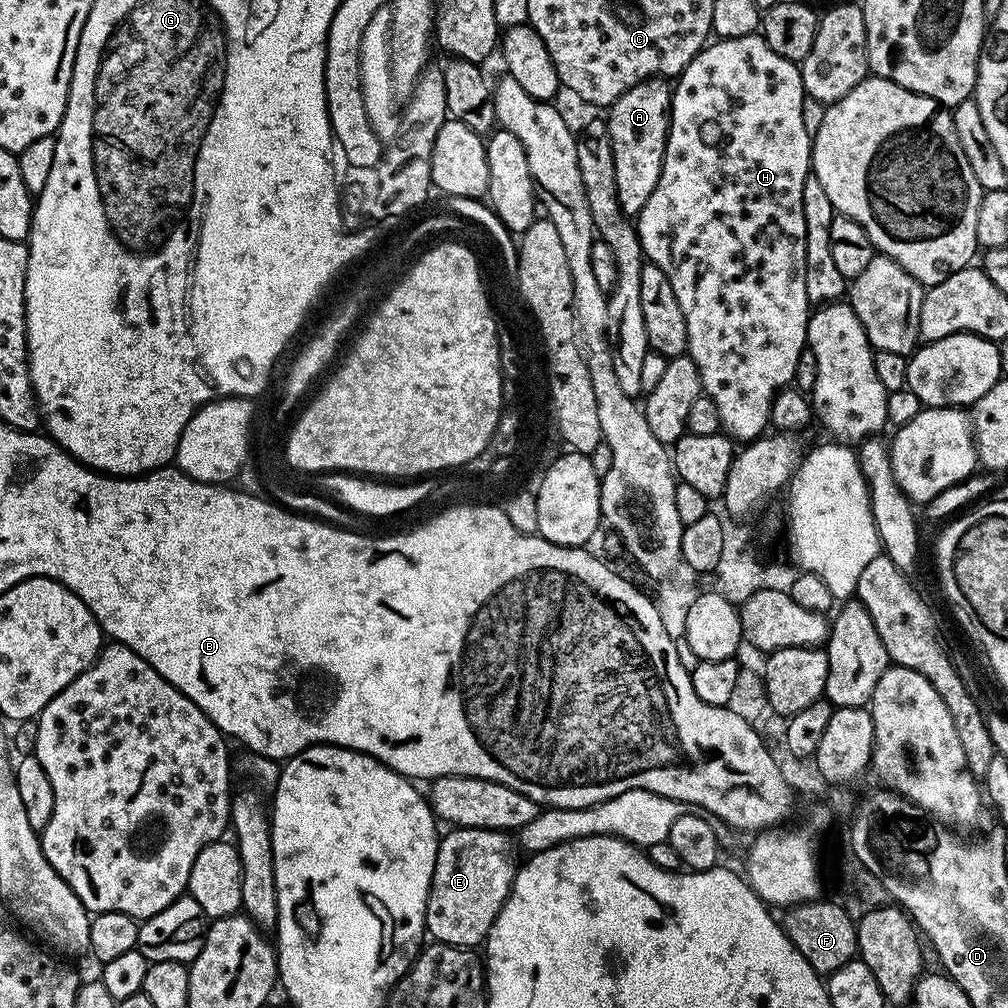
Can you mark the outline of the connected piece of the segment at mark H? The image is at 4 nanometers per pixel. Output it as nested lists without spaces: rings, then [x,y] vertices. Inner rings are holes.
[[[763,35],[717,39],[701,48],[675,81],[672,125],[668,131],[662,174],[654,194],[646,198],[646,206],[642,206],[635,221],[645,257],[658,265],[666,278],[670,278],[670,286],[674,286],[674,294],[678,297],[678,306],[682,306],[688,335],[687,355],[691,356],[694,366],[698,366],[703,395],[708,396],[714,406],[718,406],[721,429],[736,442],[754,441],[765,435],[772,418],[774,398],[795,381],[798,358],[808,342],[810,305],[806,294],[806,214],[802,214],[802,186],[806,186],[810,175],[813,133],[804,114],[805,99],[799,63],[782,58],[782,54],[774,54]]]

